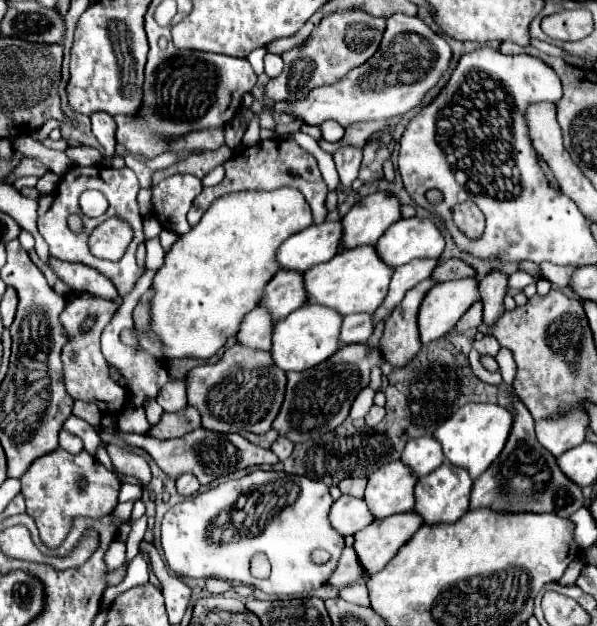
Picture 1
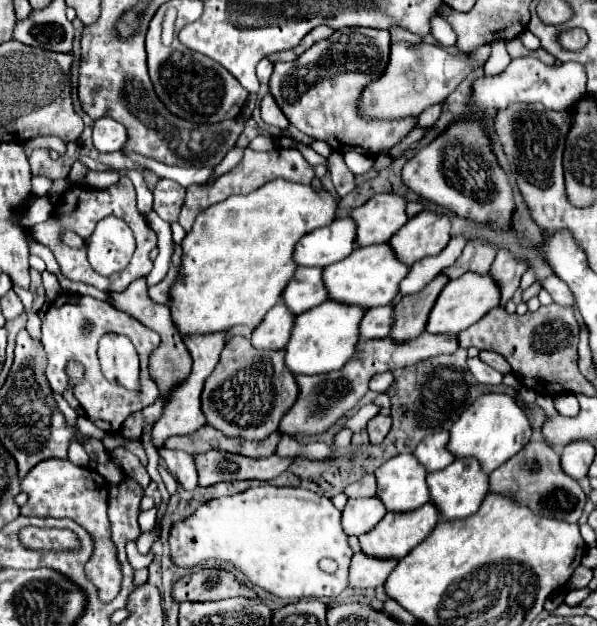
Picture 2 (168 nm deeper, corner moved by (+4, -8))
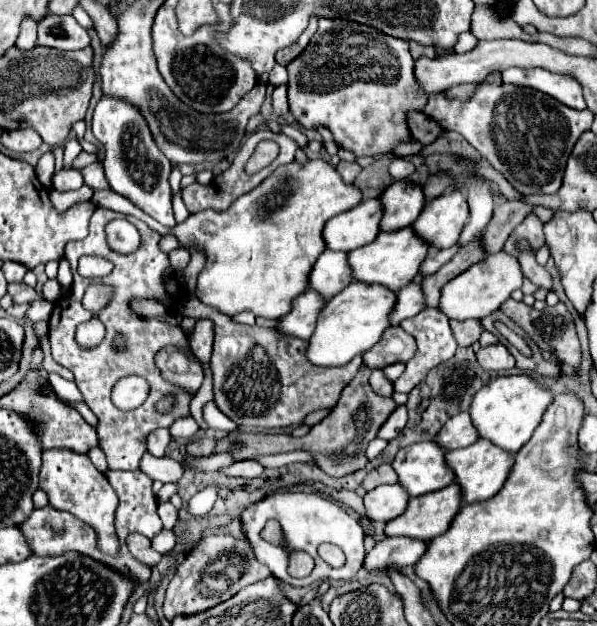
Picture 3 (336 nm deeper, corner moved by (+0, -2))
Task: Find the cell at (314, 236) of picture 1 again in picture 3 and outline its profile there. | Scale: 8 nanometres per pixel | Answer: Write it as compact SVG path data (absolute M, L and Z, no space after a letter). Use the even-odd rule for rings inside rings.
M376 198L360 202L352 210L334 216L324 228L326 248L350 252L370 244L380 232L382 214L382 202Z

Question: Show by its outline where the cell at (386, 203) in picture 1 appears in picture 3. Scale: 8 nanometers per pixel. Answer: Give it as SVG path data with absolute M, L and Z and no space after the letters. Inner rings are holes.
M398 180L390 184L380 196L380 200L384 206L384 216L380 222L382 230L398 230L412 226L426 204L422 184L410 180Z

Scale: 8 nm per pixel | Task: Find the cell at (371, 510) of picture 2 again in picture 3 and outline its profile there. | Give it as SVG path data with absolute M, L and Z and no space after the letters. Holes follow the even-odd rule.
M382 484L364 496L364 506L374 522L390 522L398 514L404 514L410 496L398 484Z

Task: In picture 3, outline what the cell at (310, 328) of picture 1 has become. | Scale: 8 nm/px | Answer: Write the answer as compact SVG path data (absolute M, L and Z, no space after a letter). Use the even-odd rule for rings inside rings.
M360 282L348 284L340 294L328 300L318 316L318 326L310 338L308 360L318 366L342 366L354 356L364 354L382 338L384 330L390 328L390 310L396 306L396 294L386 286L362 286Z

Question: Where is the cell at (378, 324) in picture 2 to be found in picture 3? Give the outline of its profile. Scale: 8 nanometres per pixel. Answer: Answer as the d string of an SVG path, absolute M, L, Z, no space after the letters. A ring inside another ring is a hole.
M410 282L398 292L398 302L396 302L394 312L390 314L390 320L394 322L394 326L398 326L402 320L412 318L424 308L426 308L426 300L422 294L422 286L416 282Z

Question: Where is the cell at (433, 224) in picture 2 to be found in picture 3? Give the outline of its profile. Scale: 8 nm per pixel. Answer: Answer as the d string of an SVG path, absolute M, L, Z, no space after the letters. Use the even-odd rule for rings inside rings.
M452 190L452 194L442 194L430 202L426 202L422 214L412 224L418 236L436 248L450 248L458 242L462 228L468 222L468 204L460 190Z

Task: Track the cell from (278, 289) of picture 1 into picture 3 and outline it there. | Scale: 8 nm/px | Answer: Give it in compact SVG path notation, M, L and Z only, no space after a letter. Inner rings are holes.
M326 250L314 264L310 274L310 288L320 292L326 300L344 290L354 278L350 278L350 264L346 262L348 252Z

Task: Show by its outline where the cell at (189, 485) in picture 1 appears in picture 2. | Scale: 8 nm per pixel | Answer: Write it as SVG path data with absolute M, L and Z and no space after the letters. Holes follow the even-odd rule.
M166 446L158 448L160 458L166 462L166 468L170 470L170 474L178 480L178 484L184 490L194 490L198 486L198 478L196 478L196 466L190 454L180 452L180 450L170 450Z

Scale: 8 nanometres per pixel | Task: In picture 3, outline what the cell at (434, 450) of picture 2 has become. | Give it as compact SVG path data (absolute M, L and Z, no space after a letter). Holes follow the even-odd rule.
M462 412L462 414L456 414L454 418L450 418L434 440L446 450L456 450L456 448L474 444L478 438L480 438L480 434L478 434L478 430L474 430L470 414Z

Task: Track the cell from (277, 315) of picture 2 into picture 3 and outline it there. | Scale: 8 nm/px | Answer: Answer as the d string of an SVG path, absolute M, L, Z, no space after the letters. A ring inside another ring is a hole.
M312 288L306 290L302 296L298 296L294 300L292 312L282 316L282 322L278 328L284 334L292 334L302 340L308 340L310 334L314 332L318 310L322 310L324 304L326 304L326 300L316 290L312 290Z

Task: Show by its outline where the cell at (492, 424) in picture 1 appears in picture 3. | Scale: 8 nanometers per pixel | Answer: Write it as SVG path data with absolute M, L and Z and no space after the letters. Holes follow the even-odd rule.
M512 374L512 376L498 376L488 382L476 396L470 406L470 416L474 426L478 428L482 438L488 438L496 446L516 454L538 428L546 406L554 400L552 392L542 388L536 378L528 374Z

